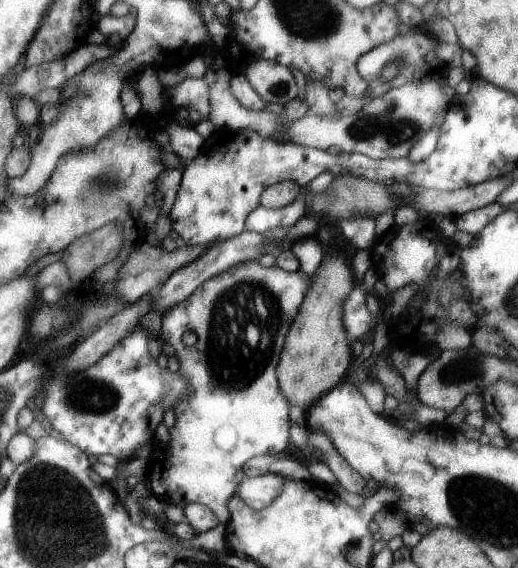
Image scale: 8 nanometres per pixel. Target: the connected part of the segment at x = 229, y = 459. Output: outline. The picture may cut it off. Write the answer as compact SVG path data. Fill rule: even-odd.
M246 261L239 265L228 267L223 273L218 273L214 278L209 278L206 282L203 282L186 300L176 304L175 307L168 309L164 312L162 317L162 328L160 332L162 341L170 343L176 354L178 354L178 360L180 360L180 374L188 380L188 385L191 386L191 395L186 395L183 400L180 401L176 408L172 408L175 414L176 423L172 428L169 428L170 439L166 443L160 443L160 447L154 448L148 459L148 470L145 475L145 481L147 486L152 490L152 494L156 495L161 501L166 502L168 505L178 505L184 508L188 503L200 503L206 505L210 510L219 518L219 522L228 524L230 522L230 512L227 509L227 503L231 496L234 496L238 490L238 486L241 480L244 479L242 474L242 466L246 460L250 460L253 456L260 454L270 454L278 458L278 454L282 454L288 446L288 438L290 438L290 418L288 418L288 401L287 397L283 395L282 389L279 387L278 379L278 358L280 358L280 352L282 352L282 346L284 346L284 332L286 332L286 326L290 326L290 322L295 320L296 310L298 306L302 304L306 292L310 290L313 280L311 276L300 270L294 272L286 272L278 265L271 267L262 267L259 261ZM236 314L238 314L238 326L240 326L240 334L238 334L238 340L236 340ZM188 330L194 330L198 334L198 342L190 347L184 346L182 343L182 336L184 332Z

